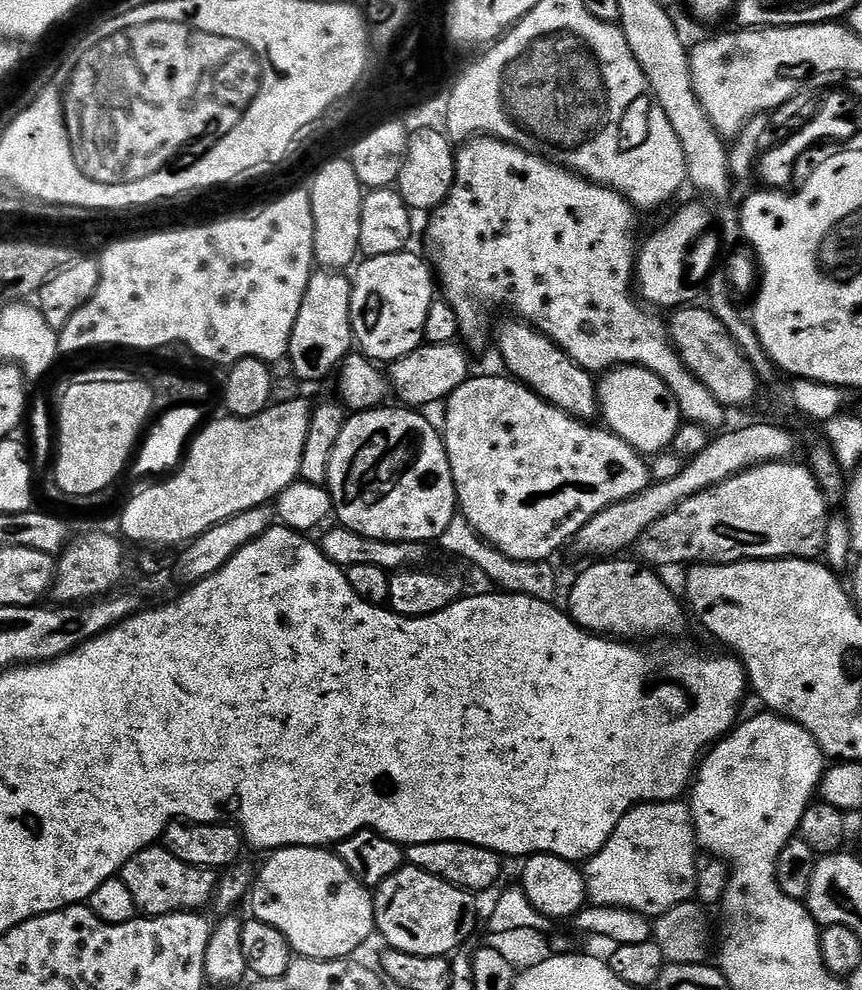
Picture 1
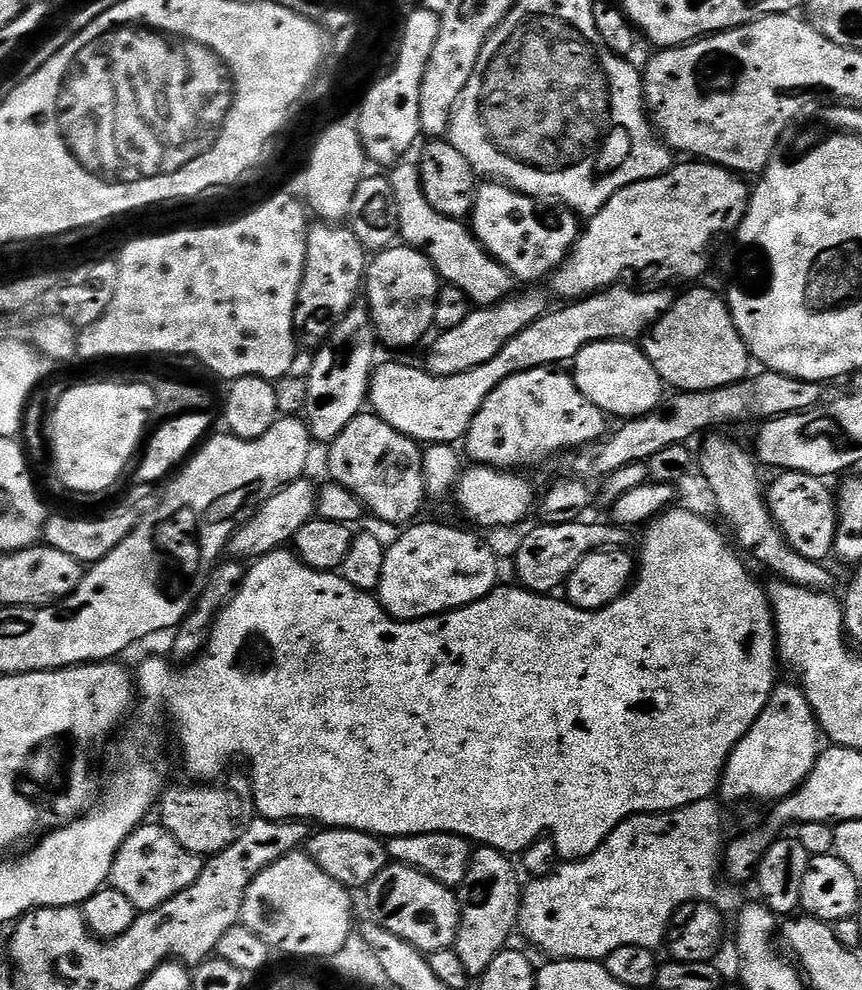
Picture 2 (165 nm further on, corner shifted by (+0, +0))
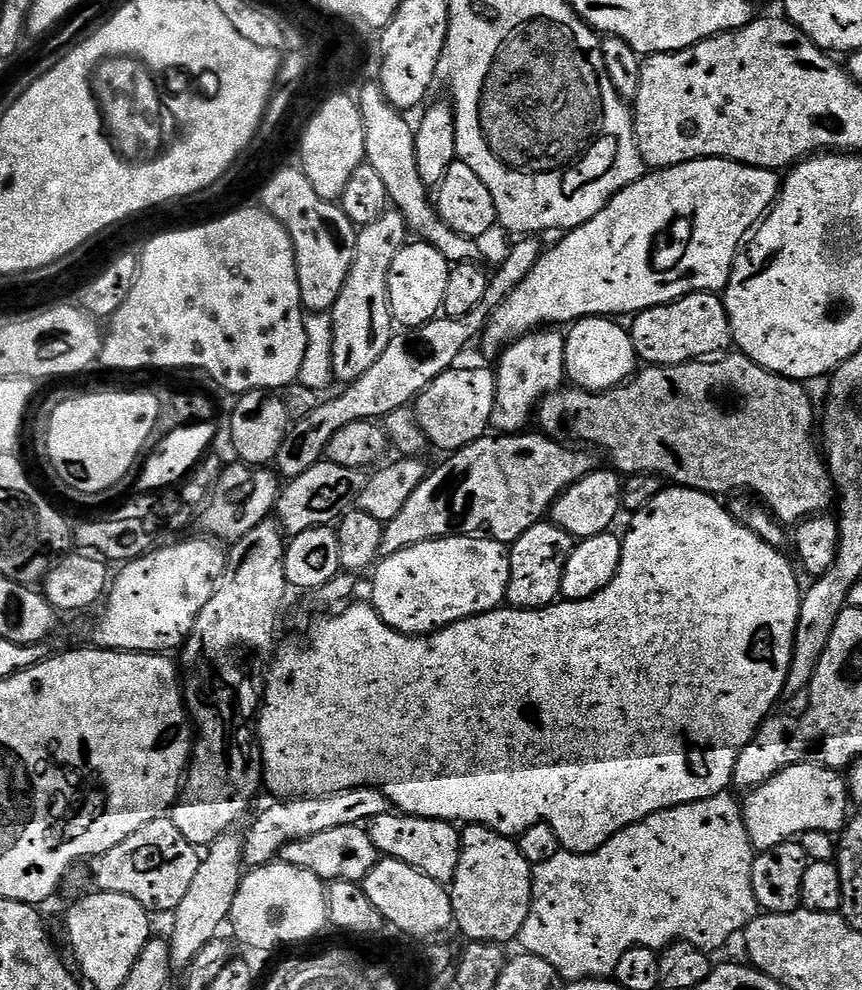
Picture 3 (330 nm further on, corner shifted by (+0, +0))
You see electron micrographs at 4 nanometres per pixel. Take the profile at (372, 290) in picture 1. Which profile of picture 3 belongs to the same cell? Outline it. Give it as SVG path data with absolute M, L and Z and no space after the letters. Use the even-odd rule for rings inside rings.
M409 242L402 250L398 250L398 258L394 258L394 266L390 266L388 293L393 321L401 329L420 328L441 315L449 271L448 260L442 258L442 254L438 254L433 244Z

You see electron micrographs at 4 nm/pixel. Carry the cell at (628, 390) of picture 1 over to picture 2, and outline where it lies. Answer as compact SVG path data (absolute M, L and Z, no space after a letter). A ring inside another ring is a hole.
M630 340L594 342L576 355L574 367L576 369L571 369L570 375L576 381L578 390L582 390L582 394L586 394L586 398L609 417L644 416L660 407L665 399L666 385L658 370L650 366L650 358L646 358L639 343Z

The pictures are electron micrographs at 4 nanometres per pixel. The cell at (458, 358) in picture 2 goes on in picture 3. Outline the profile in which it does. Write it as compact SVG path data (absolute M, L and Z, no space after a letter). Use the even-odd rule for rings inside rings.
M716 156L709 160L691 160L673 168L658 168L649 171L641 176L638 182L623 188L605 208L598 210L598 214L594 214L594 218L590 218L590 222L565 231L561 235L564 237L549 252L547 249L541 255L537 264L526 274L526 278L523 278L522 282L518 283L518 286L514 286L513 292L494 310L488 324L485 325L482 333L485 354L492 356L492 358L499 357L500 353L513 340L518 340L521 336L527 336L528 333L537 331L541 326L568 326L575 321L589 318L624 318L620 316L628 318L637 312L645 312L646 309L653 308L659 304L673 304L675 300L689 296L692 292L723 293L724 289L728 287L732 267L736 261L736 256L740 253L740 249L745 243L746 237L767 216L769 208L775 204L776 197L780 194L781 183L781 177L771 168L755 168L749 164L739 164L733 160L720 160Z

